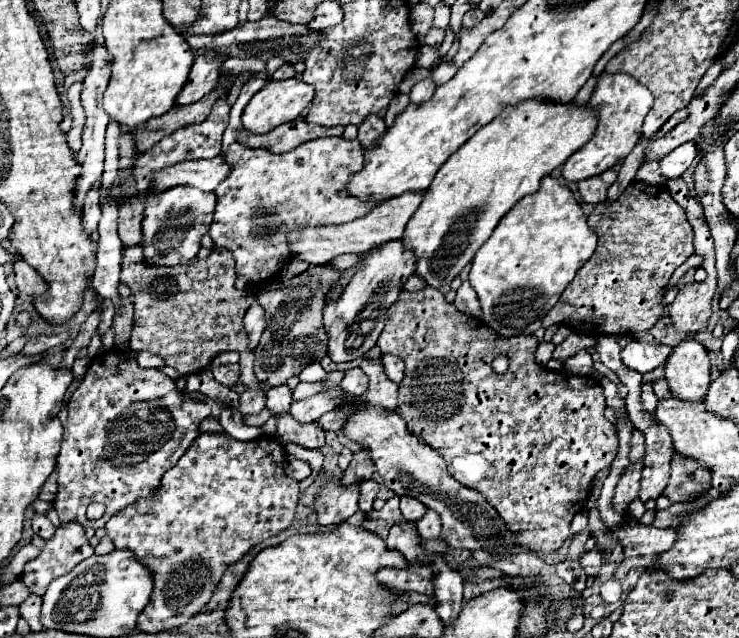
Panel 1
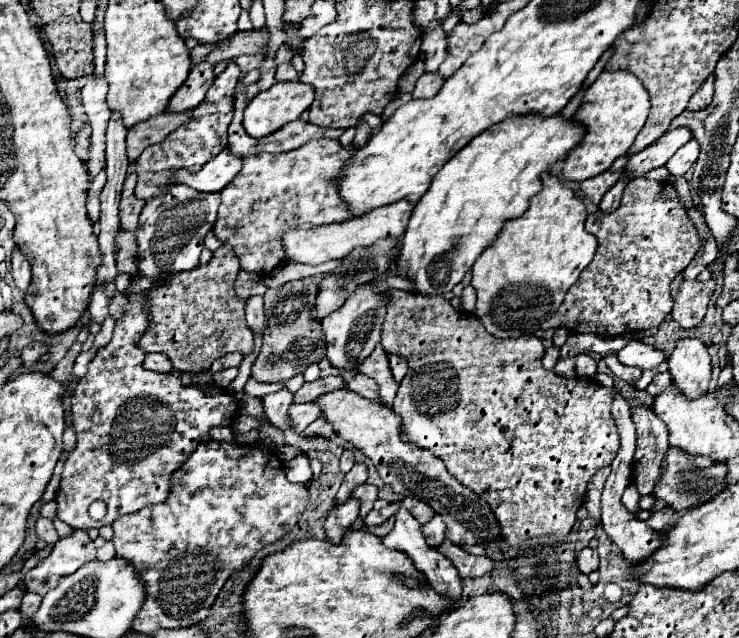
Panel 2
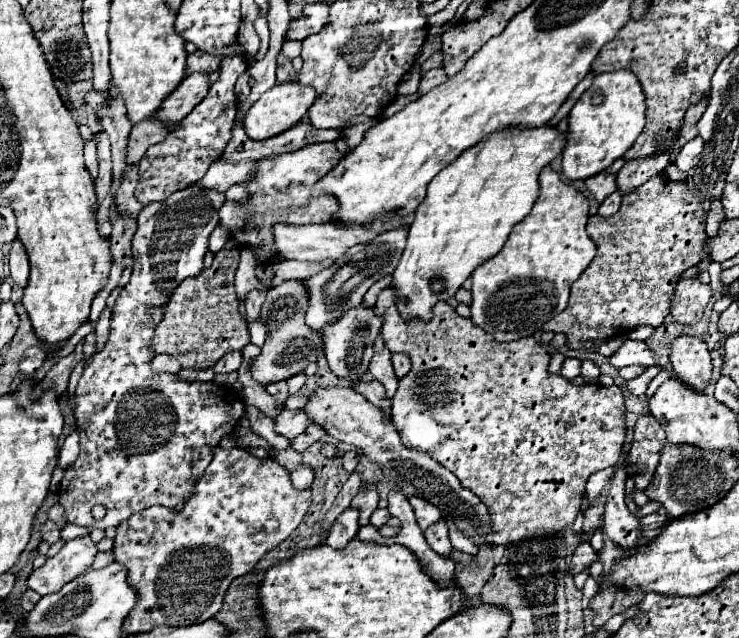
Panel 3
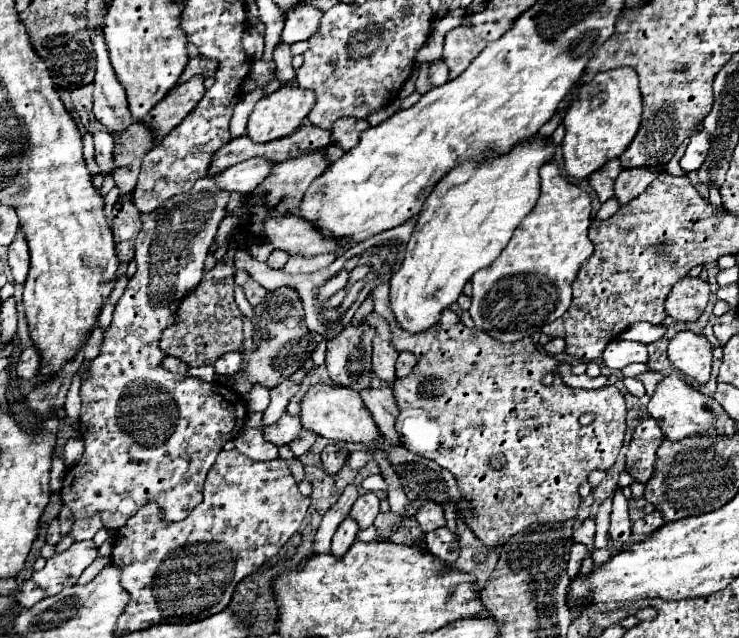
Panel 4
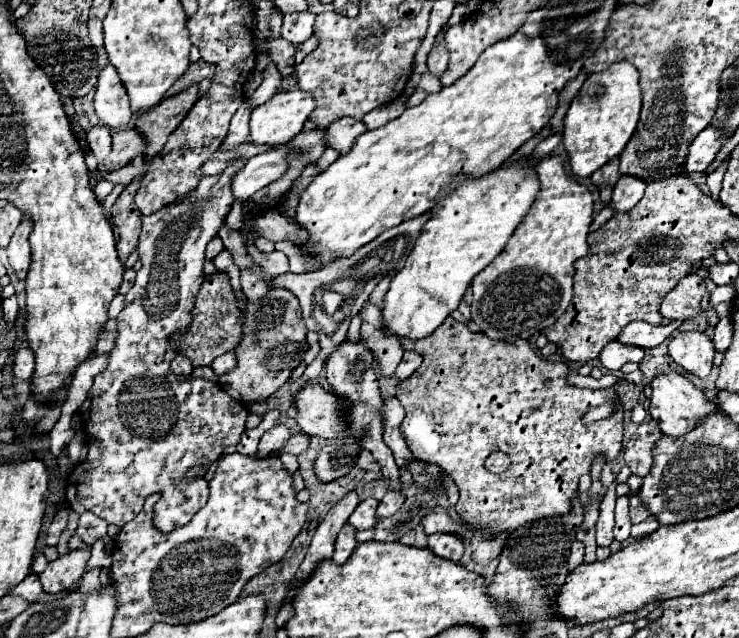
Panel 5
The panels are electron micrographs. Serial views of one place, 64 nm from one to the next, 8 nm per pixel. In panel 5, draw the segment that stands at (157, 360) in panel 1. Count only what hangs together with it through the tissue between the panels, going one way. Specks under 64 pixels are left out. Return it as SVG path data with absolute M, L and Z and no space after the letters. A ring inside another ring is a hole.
M176 356L176 358L172 360L170 368L172 368L172 372L178 374L178 376L190 376L190 372L192 372L192 364L190 364L190 360L186 360L184 356Z

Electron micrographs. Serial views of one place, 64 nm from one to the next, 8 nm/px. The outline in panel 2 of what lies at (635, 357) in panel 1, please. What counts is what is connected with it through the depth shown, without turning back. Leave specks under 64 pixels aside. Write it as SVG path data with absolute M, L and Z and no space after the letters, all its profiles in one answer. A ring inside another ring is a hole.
M630 340L620 352L618 352L618 360L626 366L634 366L640 370L650 370L656 368L664 362L666 354L650 344L644 344L642 340Z

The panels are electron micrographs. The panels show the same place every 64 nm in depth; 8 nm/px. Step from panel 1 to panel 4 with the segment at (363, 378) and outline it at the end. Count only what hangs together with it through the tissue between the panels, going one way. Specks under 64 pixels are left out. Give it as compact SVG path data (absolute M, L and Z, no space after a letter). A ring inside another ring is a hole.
M366 388L362 390L362 400L368 406L368 410L372 412L380 432L392 442L400 442L396 430L394 430L394 420L398 416L398 408L396 408L396 400L392 394L392 388Z

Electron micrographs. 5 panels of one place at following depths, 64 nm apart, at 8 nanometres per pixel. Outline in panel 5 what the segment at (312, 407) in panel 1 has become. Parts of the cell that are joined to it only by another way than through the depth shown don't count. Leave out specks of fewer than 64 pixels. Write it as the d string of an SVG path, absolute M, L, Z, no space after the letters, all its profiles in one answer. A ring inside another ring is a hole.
M280 422L280 424L276 424L274 428L266 430L266 432L262 434L262 438L260 438L258 458L268 456L272 450L280 450L280 448L288 442L288 438L290 438L290 436L292 436L292 428L290 428L290 426L286 426L284 422Z

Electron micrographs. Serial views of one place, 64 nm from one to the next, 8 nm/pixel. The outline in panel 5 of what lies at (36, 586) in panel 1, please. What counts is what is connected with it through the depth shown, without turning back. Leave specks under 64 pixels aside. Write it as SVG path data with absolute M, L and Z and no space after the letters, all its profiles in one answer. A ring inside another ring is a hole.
M82 544L80 548L48 562L48 568L42 574L38 574L44 592L58 594L76 584L86 570L86 564L90 560L90 550L92 550L90 544Z

